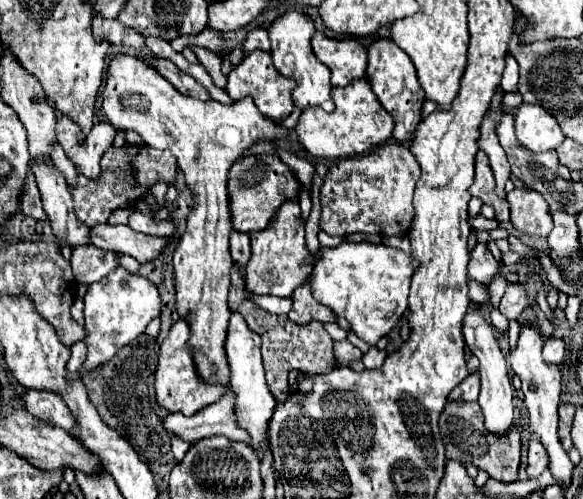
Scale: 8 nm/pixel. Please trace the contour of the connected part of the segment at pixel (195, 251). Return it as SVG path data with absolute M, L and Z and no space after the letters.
M116 54L110 60L106 86L104 86L104 114L108 122L116 130L134 130L142 136L142 140L152 148L168 148L176 158L178 166L186 176L186 186L192 190L194 206L188 214L186 232L180 238L180 244L174 252L174 280L176 280L176 310L180 316L188 316L190 312L190 344L196 350L196 368L198 374L208 382L230 380L230 370L224 354L224 338L230 318L228 308L228 290L230 290L230 266L234 264L230 256L230 232L232 232L232 214L230 214L230 198L228 198L228 170L236 164L246 150L250 150L256 142L278 142L288 138L292 130L288 130L282 122L276 124L258 112L252 96L236 100L232 104L222 104L216 100L198 100L180 94L156 68L148 66L144 60L128 54Z

